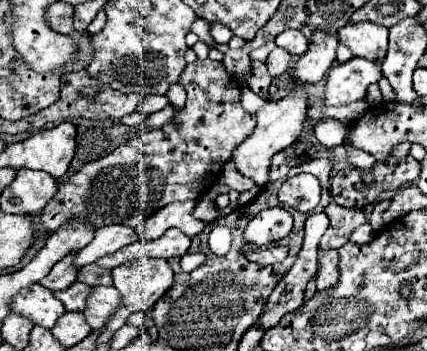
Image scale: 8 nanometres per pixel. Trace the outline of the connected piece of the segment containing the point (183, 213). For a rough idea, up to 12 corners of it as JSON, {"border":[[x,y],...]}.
{"border":[[195,201],[169,203],[137,229],[153,241],[171,227],[189,237],[205,223],[193,217]]}

